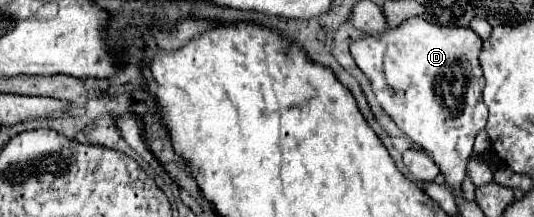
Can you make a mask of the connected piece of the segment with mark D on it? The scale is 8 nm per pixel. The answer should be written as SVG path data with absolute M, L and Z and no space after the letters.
M409 19L387 33L351 43L351 55L369 77L379 105L413 143L425 149L451 187L459 187L465 179L473 141L487 125L479 67L481 43L471 29L441 27L423 19Z

